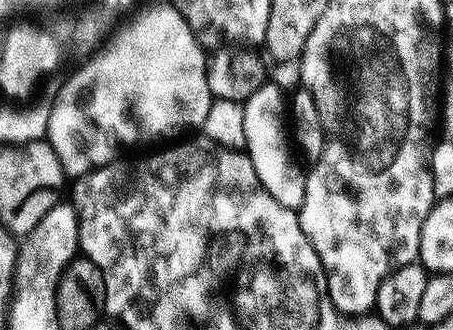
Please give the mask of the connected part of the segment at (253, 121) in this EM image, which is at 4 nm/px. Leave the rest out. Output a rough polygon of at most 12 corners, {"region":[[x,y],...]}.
{"region":[[268,81],[243,103],[247,156],[281,205],[303,204],[285,95]]}

